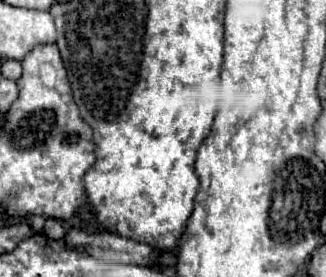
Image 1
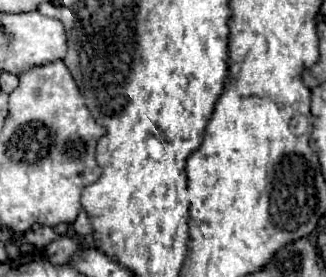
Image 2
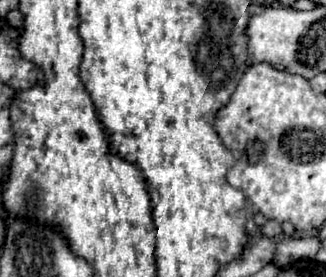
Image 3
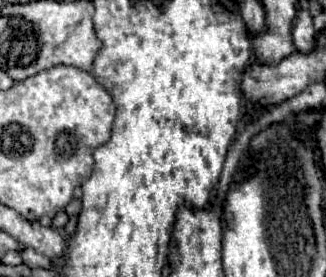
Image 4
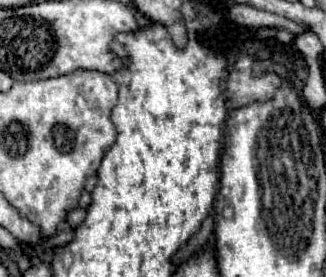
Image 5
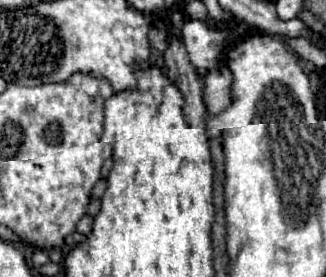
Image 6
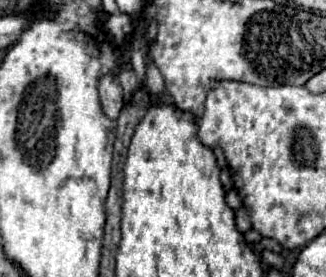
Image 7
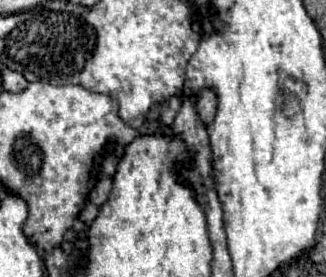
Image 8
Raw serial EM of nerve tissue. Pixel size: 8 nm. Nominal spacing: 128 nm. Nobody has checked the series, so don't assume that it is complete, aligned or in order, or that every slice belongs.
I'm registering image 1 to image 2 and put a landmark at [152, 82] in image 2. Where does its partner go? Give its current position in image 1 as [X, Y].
[155, 89]

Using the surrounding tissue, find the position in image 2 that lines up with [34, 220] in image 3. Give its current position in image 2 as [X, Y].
[290, 218]

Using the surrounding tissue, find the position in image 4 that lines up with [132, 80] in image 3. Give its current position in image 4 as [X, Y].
[195, 85]

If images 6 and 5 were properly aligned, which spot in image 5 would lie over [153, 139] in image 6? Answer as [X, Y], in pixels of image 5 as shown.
[145, 140]

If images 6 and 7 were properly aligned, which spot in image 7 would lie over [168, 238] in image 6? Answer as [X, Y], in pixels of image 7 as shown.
[165, 239]

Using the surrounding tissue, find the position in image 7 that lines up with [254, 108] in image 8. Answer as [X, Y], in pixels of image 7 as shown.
[71, 108]

